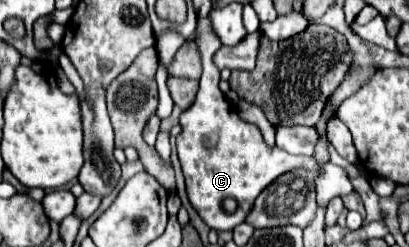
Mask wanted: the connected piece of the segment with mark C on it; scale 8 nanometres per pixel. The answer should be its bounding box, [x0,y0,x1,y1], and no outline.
[177,18,351,230]

